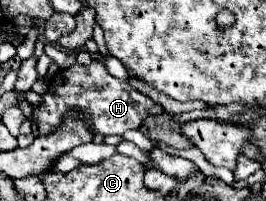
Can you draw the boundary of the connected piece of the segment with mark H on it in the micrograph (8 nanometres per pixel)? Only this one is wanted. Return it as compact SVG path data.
M94 59L90 63L90 67L78 65L78 69L80 71L74 71L74 67L72 67L66 71L66 75L60 73L54 79L56 87L50 87L50 91L44 95L44 105L34 107L36 117L38 117L36 125L38 125L40 135L50 135L52 131L56 131L56 127L62 123L62 117L70 109L70 105L78 105L84 111L88 123L96 129L96 133L102 133L102 135L122 135L128 129L140 129L144 117L164 113L162 105L158 105L150 97L138 93L124 81L112 77L108 73L108 69L104 67L104 63Z

